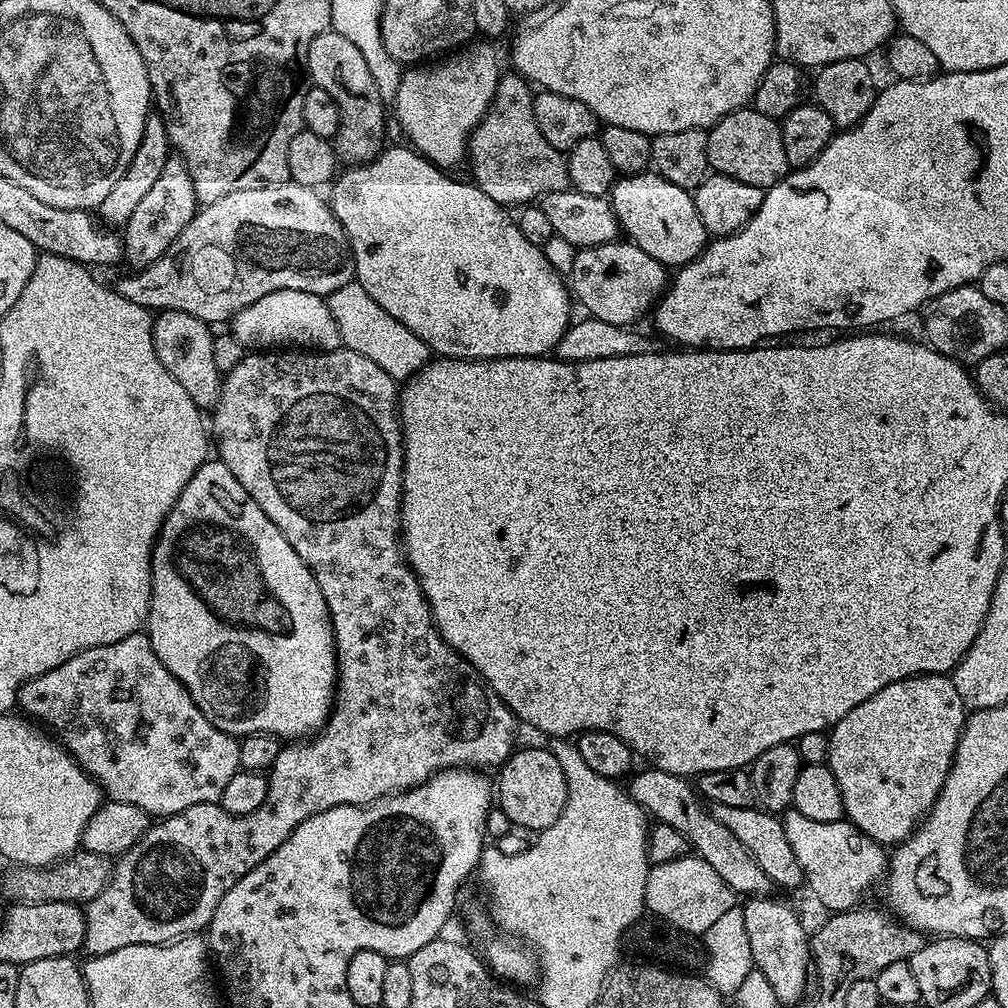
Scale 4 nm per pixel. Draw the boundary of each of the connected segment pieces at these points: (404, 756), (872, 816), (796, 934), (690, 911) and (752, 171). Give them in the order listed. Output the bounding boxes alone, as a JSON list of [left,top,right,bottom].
[[83,347,518,957],[828,675,966,846],[743,895,810,1005],[644,854,737,934],[706,106,790,189]]

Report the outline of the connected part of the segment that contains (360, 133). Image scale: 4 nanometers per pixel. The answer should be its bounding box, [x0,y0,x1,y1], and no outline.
[306,30,386,166]

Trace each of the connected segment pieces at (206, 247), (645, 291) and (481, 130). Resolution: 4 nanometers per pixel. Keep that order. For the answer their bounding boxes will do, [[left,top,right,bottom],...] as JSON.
[[114,184,356,326],[566,238,670,328],[467,70,570,206]]

